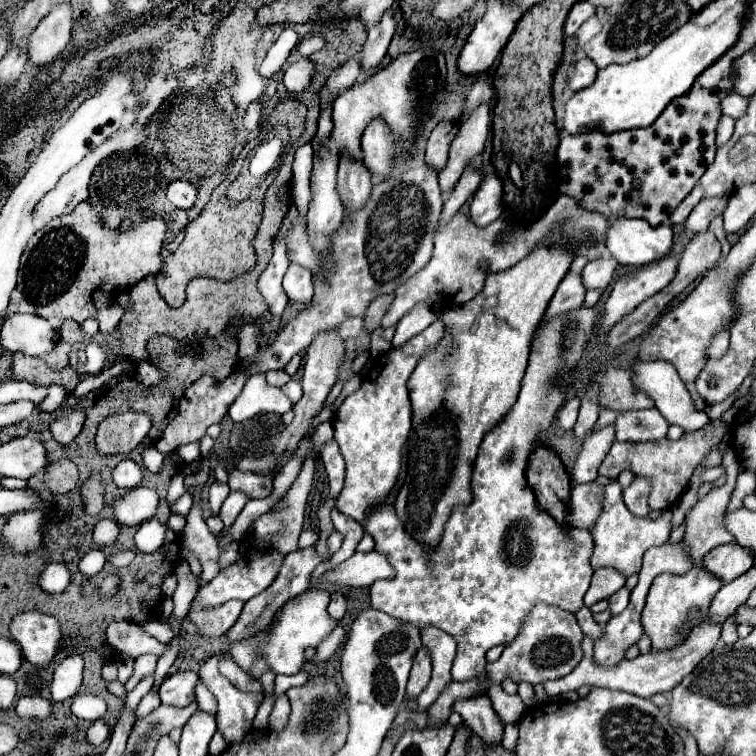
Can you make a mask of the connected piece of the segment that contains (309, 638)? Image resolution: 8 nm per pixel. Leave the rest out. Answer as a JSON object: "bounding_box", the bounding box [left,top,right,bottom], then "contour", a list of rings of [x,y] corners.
{"bounding_box":[231,590,337,678],"contour":[[[321,590],[303,592],[289,602],[285,602],[277,614],[273,616],[273,622],[265,632],[259,632],[257,636],[251,636],[249,640],[239,640],[237,644],[231,644],[231,656],[239,664],[243,672],[247,672],[253,678],[263,676],[265,672],[275,674],[297,674],[305,664],[305,650],[309,646],[317,646],[335,626],[337,620],[333,620],[327,614],[329,594]]]}

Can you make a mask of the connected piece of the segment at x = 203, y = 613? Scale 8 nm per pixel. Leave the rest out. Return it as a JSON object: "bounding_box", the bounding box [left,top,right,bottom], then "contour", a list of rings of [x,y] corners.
{"bounding_box":[187,600,243,638],"contour":[[[231,600],[227,604],[221,604],[221,606],[215,606],[215,608],[197,610],[197,612],[193,612],[193,608],[191,608],[187,618],[199,628],[201,636],[215,638],[215,636],[225,634],[235,624],[241,608],[243,608],[243,602]]]}

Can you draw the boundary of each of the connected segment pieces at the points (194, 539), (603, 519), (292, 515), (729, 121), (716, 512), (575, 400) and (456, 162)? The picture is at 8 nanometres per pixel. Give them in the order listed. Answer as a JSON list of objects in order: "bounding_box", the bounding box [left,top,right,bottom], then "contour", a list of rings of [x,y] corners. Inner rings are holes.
[{"bounding_box":[183,506,219,584],"contour":[[[193,506],[189,516],[187,516],[187,526],[183,530],[183,540],[185,540],[185,546],[197,554],[201,566],[203,566],[203,572],[201,572],[201,584],[209,582],[217,572],[219,572],[219,566],[217,566],[217,556],[219,556],[219,540],[215,534],[211,534],[207,530],[207,524],[205,520],[201,518],[201,508]]]},{"bounding_box":[591,482,671,576],"contour":[[[611,482],[605,486],[605,500],[603,500],[603,512],[597,518],[595,526],[591,528],[593,540],[595,540],[595,552],[591,556],[591,566],[593,568],[603,568],[603,566],[611,566],[615,570],[619,570],[625,576],[631,576],[635,572],[641,570],[641,558],[643,552],[647,552],[653,546],[661,546],[669,540],[669,532],[671,532],[671,512],[665,510],[661,514],[661,518],[651,520],[649,516],[645,518],[637,518],[633,516],[627,506],[623,504],[621,498],[621,486],[619,482]]]},{"bounding_box":[249,458,315,555],"contour":[[[307,458],[297,480],[285,494],[285,506],[277,512],[267,512],[257,518],[249,528],[251,536],[255,536],[256,539],[269,540],[271,535],[280,531],[278,540],[273,542],[275,548],[279,546],[280,553],[287,555],[300,549],[298,538],[303,527],[307,494],[313,482],[313,470],[315,470],[315,462],[313,458]]]},{"bounding_box":[715,116,735,148],"contour":[[[721,116],[719,126],[717,126],[717,138],[715,138],[715,146],[717,146],[717,148],[731,138],[731,134],[733,134],[733,124],[735,124],[735,120],[733,120],[731,116]]]},{"bounding_box":[685,448,739,562],"contour":[[[727,448],[725,454],[723,454],[723,466],[727,470],[727,482],[721,486],[721,488],[713,488],[703,500],[699,500],[689,512],[687,512],[687,530],[685,530],[685,546],[689,546],[689,554],[693,556],[693,562],[701,562],[703,556],[721,546],[721,544],[731,544],[735,542],[735,536],[723,526],[723,514],[725,514],[725,506],[727,506],[727,496],[731,494],[733,486],[735,486],[735,478],[737,478],[737,472],[739,472],[739,460],[737,460],[737,454],[733,448]]]},{"bounding_box":[557,396,579,430],"contour":[[[573,396],[565,402],[565,406],[557,412],[557,420],[559,420],[559,426],[565,428],[565,430],[571,430],[575,426],[575,420],[577,420],[577,412],[579,412],[579,396]]]},{"bounding_box":[439,102,491,194],"contour":[[[485,102],[479,104],[479,108],[475,108],[465,122],[459,124],[459,132],[449,146],[449,160],[439,170],[439,186],[445,194],[455,188],[467,162],[471,162],[477,154],[481,154],[485,138],[489,134],[489,124],[491,124],[489,114],[491,108],[489,102]]]}]

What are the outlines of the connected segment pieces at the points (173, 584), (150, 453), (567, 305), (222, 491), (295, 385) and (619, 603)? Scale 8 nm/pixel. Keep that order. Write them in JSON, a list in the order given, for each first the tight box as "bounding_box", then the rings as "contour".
[{"bounding_box":[161,574,177,598],"contour":[[[167,574],[167,576],[163,578],[163,582],[161,582],[161,596],[163,596],[163,598],[171,598],[173,592],[175,592],[175,588],[177,588],[177,578],[175,578],[175,574]]]},{"bounding_box":[143,446,161,472],"contour":[[[149,446],[143,450],[143,462],[151,472],[159,472],[161,470],[161,452],[155,446]]]},{"bounding_box":[545,274,585,318],"contour":[[[567,274],[559,284],[555,296],[551,298],[545,318],[579,308],[583,304],[583,298],[585,298],[585,286],[581,284],[581,274]]]},{"bounding_box":[209,480,229,514],"contour":[[[217,480],[211,484],[211,488],[209,488],[209,504],[211,504],[213,514],[219,512],[223,500],[227,498],[227,494],[229,494],[229,486],[227,486],[227,484],[221,484],[221,482],[217,482]]]},{"bounding_box":[281,380,303,404],"contour":[[[291,380],[289,384],[285,384],[281,390],[283,390],[283,394],[285,394],[293,404],[299,402],[299,398],[301,398],[301,394],[303,394],[301,384],[299,384],[299,382],[293,382],[293,380]]]},{"bounding_box":[609,586,631,614],"contour":[[[623,586],[621,590],[617,590],[617,592],[615,592],[615,594],[609,598],[609,602],[611,602],[609,610],[611,610],[613,614],[623,612],[623,610],[627,608],[627,604],[629,604],[629,594],[631,594],[631,590],[629,590],[627,586]]]}]

